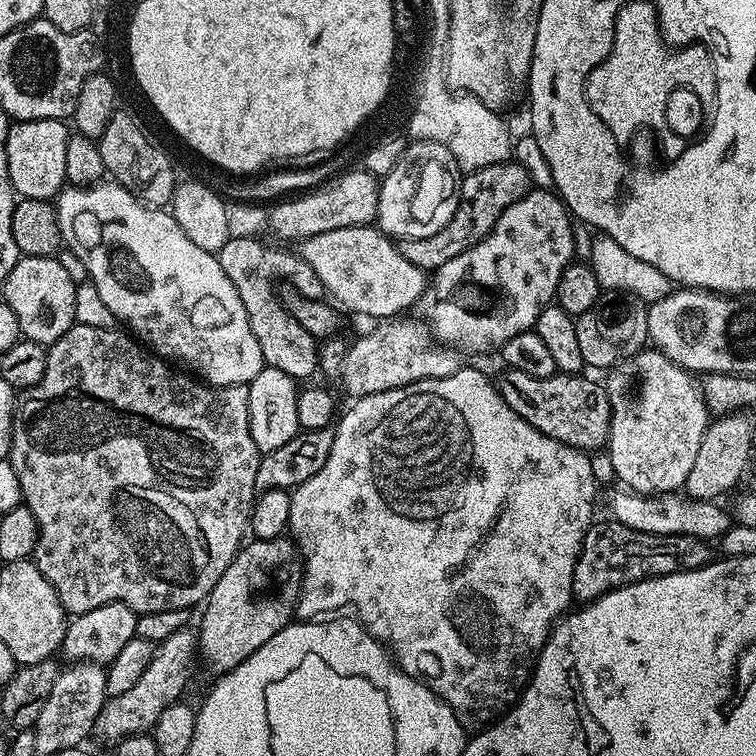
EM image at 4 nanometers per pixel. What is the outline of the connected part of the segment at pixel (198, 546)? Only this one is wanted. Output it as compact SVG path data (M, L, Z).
M73 324L70 330L66 330L66 334L62 334L62 338L55 340L48 348L46 374L42 374L42 382L23 389L17 395L14 410L12 449L8 459L18 473L23 504L30 510L30 514L34 514L34 518L38 518L40 537L36 543L34 562L38 570L42 570L46 582L54 586L65 613L73 617L106 606L107 603L125 603L137 614L179 608L195 609L196 603L199 605L207 601L210 590L218 582L218 578L222 578L226 566L230 566L245 543L244 532L246 536L252 518L252 504L258 495L256 479L262 453L258 446L254 446L254 438L250 438L248 386L217 386L193 378L161 360L147 347L137 343L131 335L118 331L120 330L115 327L99 329Z

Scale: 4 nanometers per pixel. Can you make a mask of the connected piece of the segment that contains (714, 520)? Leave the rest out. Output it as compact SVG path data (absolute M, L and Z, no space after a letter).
M619 490L608 500L611 519L630 526L634 530L642 530L646 534L662 534L663 536L693 536L709 542L723 537L734 521L727 511L719 508L719 503L711 500L692 500L680 492L668 492L665 496L642 496L639 492Z

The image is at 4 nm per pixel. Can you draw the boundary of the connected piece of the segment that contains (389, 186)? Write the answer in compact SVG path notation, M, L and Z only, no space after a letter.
M434 141L409 143L394 170L380 180L375 223L385 236L397 241L438 234L438 230L454 218L454 210L458 210L461 179L460 166L446 146Z

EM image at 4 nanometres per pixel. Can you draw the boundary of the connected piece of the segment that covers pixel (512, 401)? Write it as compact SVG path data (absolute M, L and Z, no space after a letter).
M508 368L498 379L498 387L506 406L526 418L530 426L566 446L592 454L607 445L612 415L607 387L601 381L599 384L586 377L584 374L557 374L550 378L530 378L530 374L522 374L522 370Z

